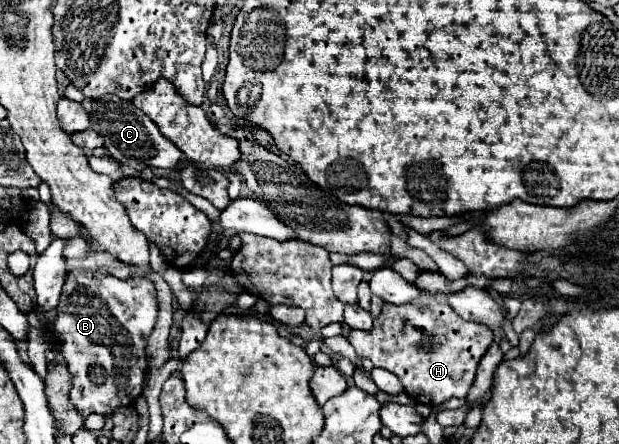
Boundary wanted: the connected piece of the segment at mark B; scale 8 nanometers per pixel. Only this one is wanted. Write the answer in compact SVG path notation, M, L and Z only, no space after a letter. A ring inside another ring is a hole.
M95 274L87 278L87 284L79 284L71 298L59 302L59 316L55 320L55 330L59 332L59 346L61 354L67 360L69 372L73 374L73 388L71 388L71 402L75 404L77 412L87 418L89 414L113 416L119 406L131 406L135 398L143 392L143 382L147 374L147 338L157 322L157 290L151 280L147 278L129 278L117 280L113 276Z

